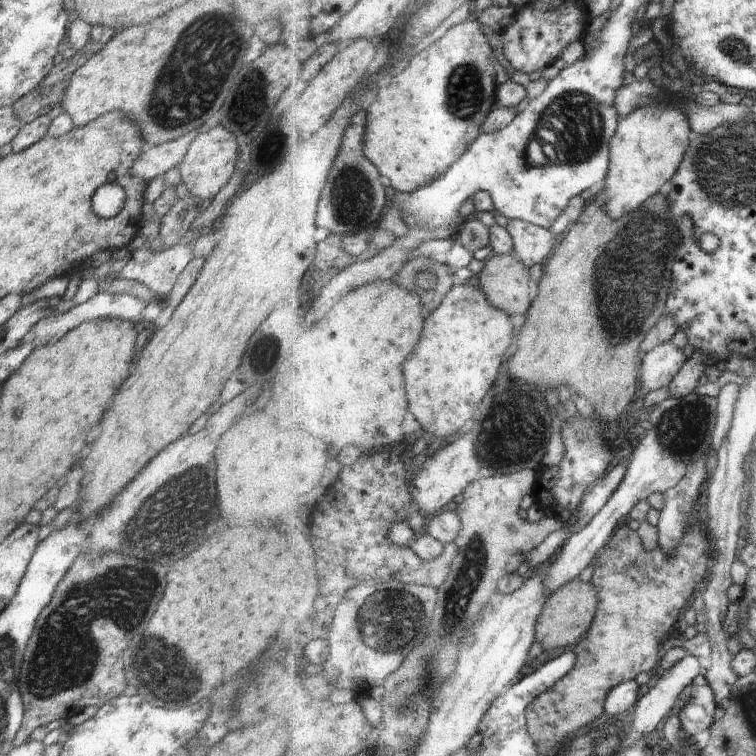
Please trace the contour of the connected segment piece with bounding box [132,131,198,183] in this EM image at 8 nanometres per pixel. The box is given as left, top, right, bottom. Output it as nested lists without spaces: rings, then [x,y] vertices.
[[[192,131],[176,140],[155,147],[146,147],[144,154],[134,161],[132,166],[134,176],[149,183],[154,178],[164,176],[166,172],[176,168],[184,160],[196,134],[198,132]]]

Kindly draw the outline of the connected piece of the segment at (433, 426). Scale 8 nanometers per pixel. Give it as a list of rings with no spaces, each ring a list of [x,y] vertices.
[[[476,279],[457,283],[442,306],[427,316],[422,346],[418,346],[418,350],[410,356],[410,362],[406,362],[406,388],[414,416],[428,432],[446,438],[456,436],[474,418],[476,408],[498,380],[500,368],[514,340],[514,322],[506,310],[490,302],[484,286]]]

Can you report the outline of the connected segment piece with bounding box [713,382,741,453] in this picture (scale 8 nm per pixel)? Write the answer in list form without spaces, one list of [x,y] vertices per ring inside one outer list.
[[[728,383],[721,387],[721,392],[718,395],[718,422],[717,430],[714,432],[714,451],[717,453],[720,446],[724,444],[724,440],[728,438],[732,424],[734,424],[734,416],[736,416],[736,404],[740,400],[741,387],[736,383]]]

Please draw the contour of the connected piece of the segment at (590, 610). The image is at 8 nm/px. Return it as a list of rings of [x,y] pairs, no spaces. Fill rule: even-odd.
[[[581,577],[572,580],[570,584],[566,584],[558,592],[551,594],[538,620],[537,642],[542,642],[546,648],[560,648],[560,646],[564,648],[564,646],[578,644],[578,640],[589,633],[596,620],[600,606],[600,594],[601,592],[593,581],[586,582]]]

